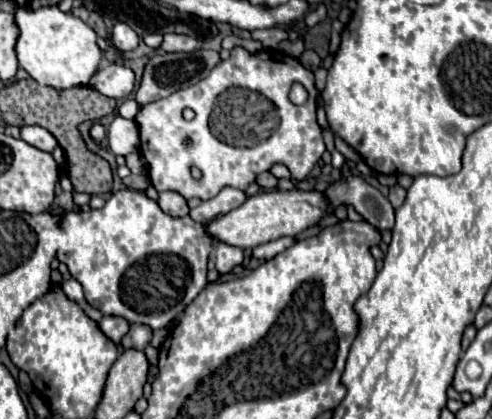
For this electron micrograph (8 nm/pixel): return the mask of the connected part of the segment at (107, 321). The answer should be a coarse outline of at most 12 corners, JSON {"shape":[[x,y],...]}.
{"shape":[[104,317],[102,333],[118,343],[128,333],[130,323],[120,317]]}

